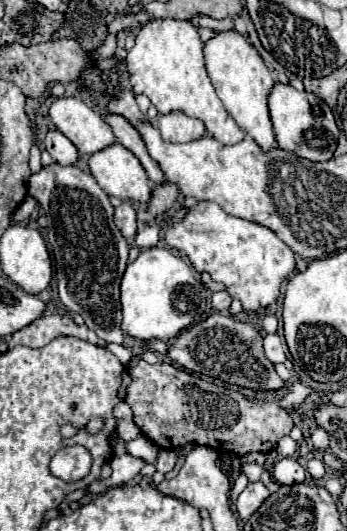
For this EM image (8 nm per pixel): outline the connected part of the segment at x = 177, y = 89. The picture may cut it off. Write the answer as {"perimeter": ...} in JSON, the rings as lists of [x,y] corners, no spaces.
{"perimeter":[[[154,19],[146,23],[136,35],[134,47],[126,53],[124,63],[134,93],[144,93],[158,113],[182,111],[190,117],[198,117],[208,127],[208,133],[224,145],[234,145],[244,139],[246,133],[228,115],[206,75],[202,39],[190,21]]]}

